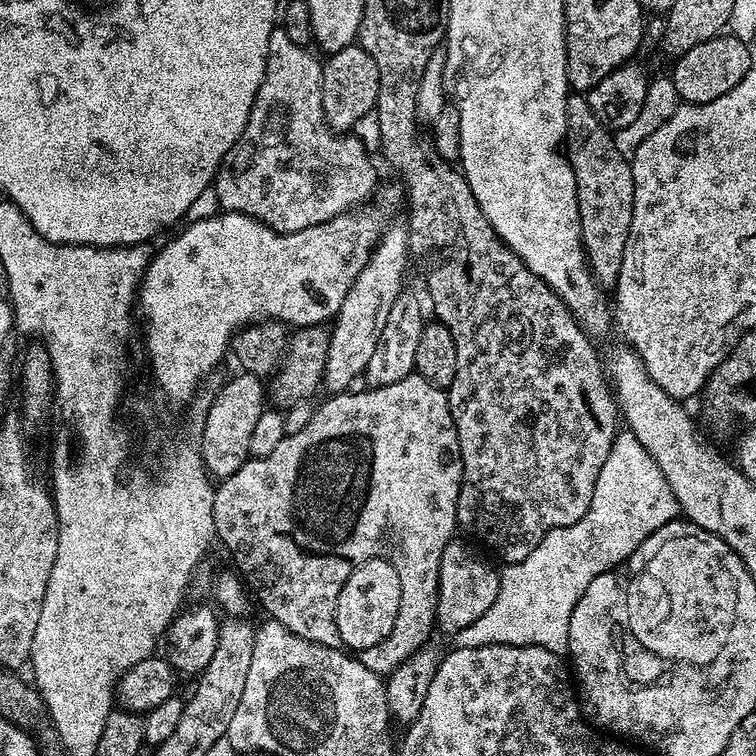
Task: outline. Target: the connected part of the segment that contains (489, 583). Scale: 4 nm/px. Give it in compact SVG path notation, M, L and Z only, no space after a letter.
M453 542L442 550L442 566L438 570L438 602L436 603L436 628L439 631L455 634L470 622L478 622L494 598L498 598L500 572L492 569L476 552L471 552L464 544Z

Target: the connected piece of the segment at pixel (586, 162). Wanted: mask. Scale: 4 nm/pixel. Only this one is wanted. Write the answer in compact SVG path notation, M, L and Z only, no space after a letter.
M569 95L566 102L566 159L572 167L580 215L580 237L592 277L601 286L615 285L622 270L622 258L628 241L634 206L632 165L618 154L616 137L590 110L587 95Z

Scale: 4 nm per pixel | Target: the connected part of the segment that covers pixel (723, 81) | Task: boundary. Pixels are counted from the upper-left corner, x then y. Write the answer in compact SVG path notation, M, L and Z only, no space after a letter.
M721 34L694 46L694 50L686 50L670 69L673 93L686 104L705 104L714 102L714 98L722 98L722 94L734 90L754 66L749 48L747 41L731 34Z

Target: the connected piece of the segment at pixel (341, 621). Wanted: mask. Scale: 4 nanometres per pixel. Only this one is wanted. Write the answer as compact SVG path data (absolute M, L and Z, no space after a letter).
M387 559L367 560L351 572L335 597L335 626L341 645L352 652L369 649L382 642L394 628L401 602L398 572Z

